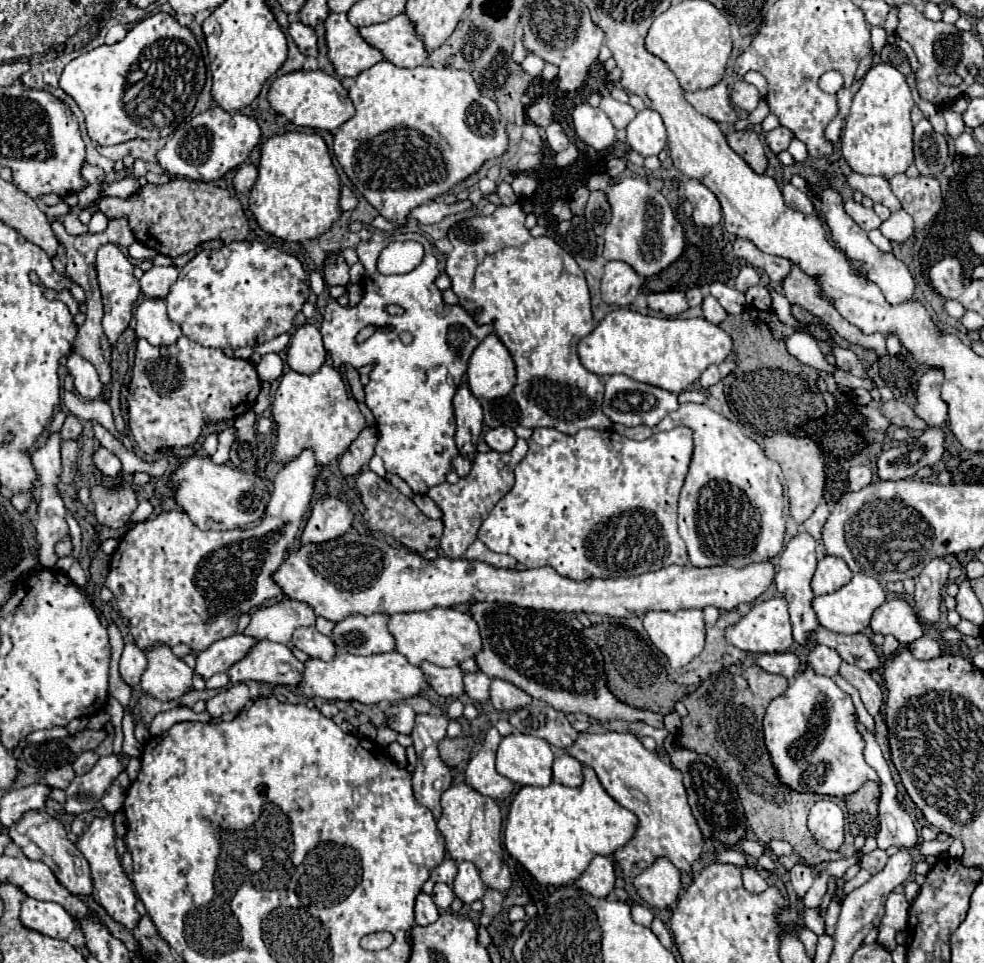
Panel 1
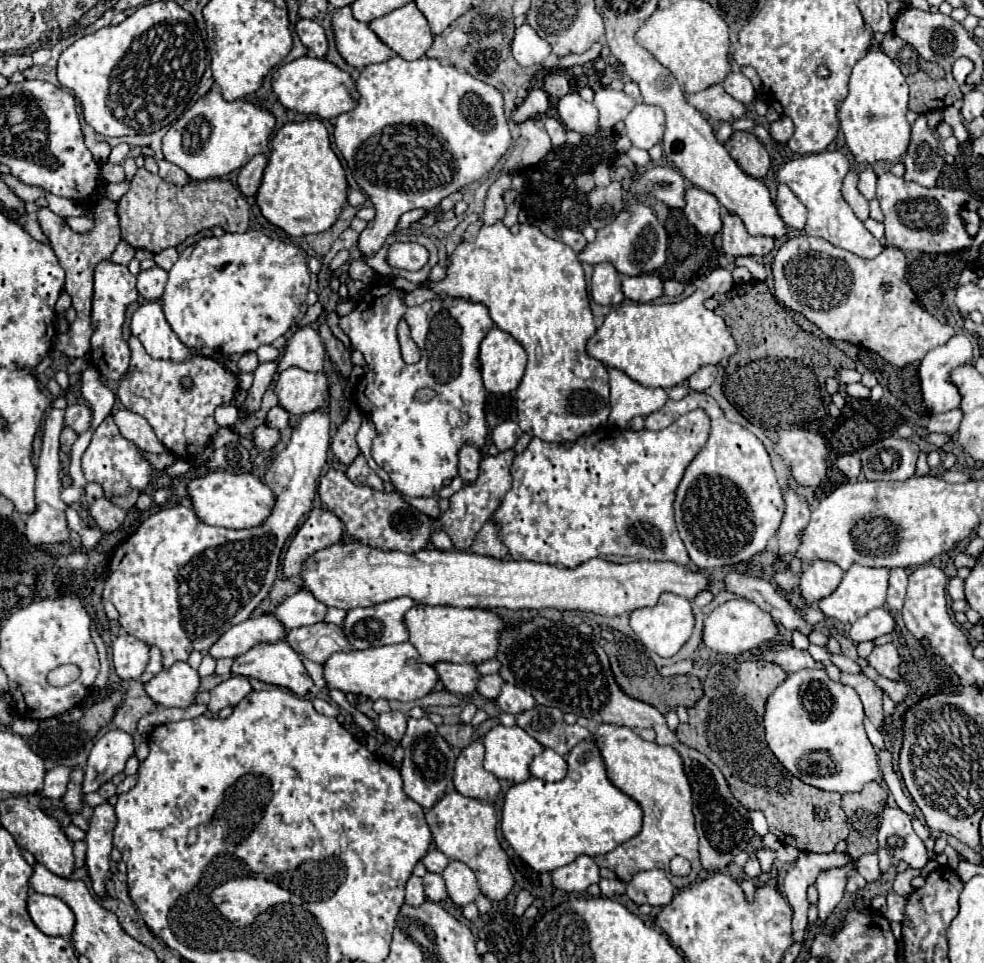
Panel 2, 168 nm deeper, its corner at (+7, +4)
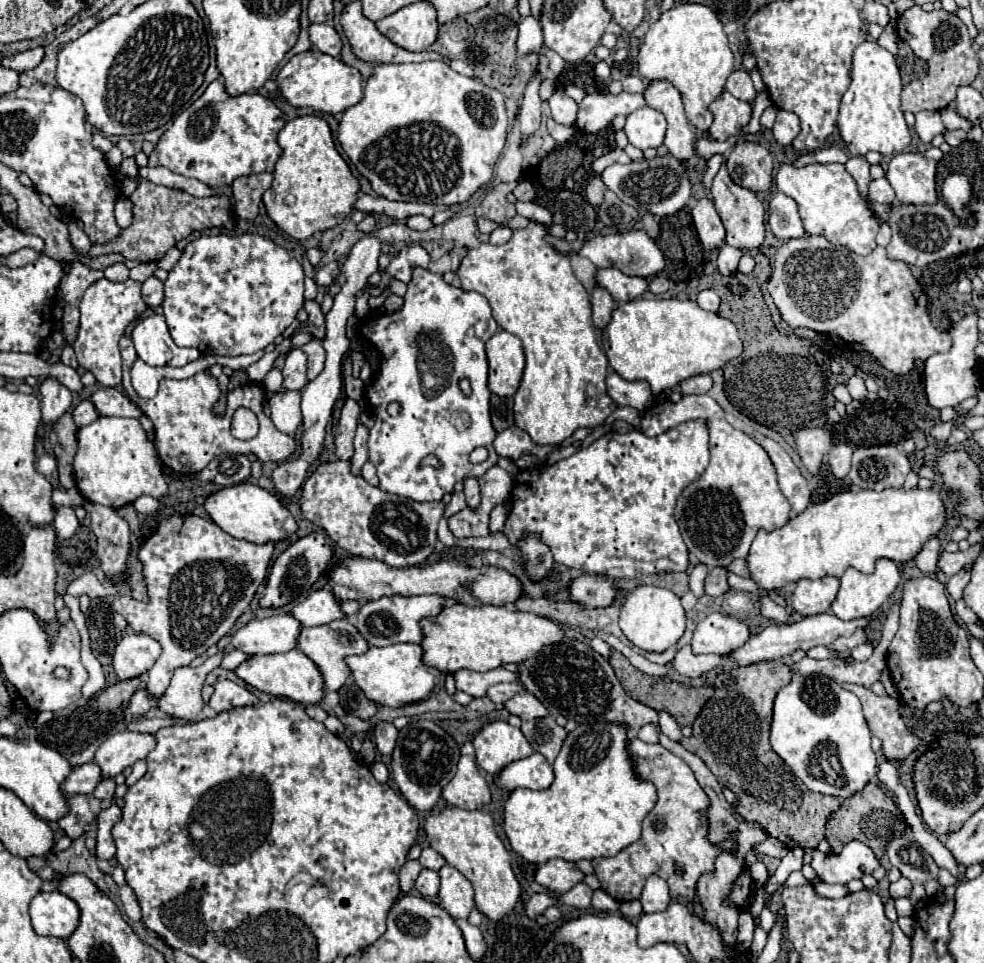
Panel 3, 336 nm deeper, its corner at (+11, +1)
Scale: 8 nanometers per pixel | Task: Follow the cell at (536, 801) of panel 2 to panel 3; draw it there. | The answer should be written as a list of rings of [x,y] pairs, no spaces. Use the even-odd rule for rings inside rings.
[[[583,723],[563,743],[555,759],[555,781],[545,791],[515,789],[503,809],[503,829],[511,849],[529,863],[553,857],[565,861],[613,857],[641,837],[641,823],[657,801],[651,781],[637,775],[627,749],[629,725]]]

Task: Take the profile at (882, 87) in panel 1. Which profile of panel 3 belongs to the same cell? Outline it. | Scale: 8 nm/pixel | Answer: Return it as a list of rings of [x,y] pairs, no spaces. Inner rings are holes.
[[[863,41],[853,55],[853,71],[851,71],[851,85],[845,91],[843,99],[841,99],[841,107],[839,107],[839,119],[837,119],[837,127],[839,133],[849,149],[851,155],[867,155],[869,151],[879,151],[883,155],[895,155],[905,151],[905,147],[911,141],[907,123],[903,119],[903,111],[901,111],[901,73],[897,67],[895,57],[883,49],[881,45],[877,45],[877,41]]]

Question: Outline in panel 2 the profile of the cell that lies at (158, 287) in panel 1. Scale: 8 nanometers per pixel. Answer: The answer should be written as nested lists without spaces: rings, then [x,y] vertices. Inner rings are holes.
[[[149,268],[137,274],[137,290],[145,300],[159,300],[163,286],[167,282],[167,272],[163,268]]]

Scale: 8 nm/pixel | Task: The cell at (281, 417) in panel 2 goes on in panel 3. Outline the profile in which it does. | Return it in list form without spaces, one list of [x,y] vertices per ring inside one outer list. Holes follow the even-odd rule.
[[[289,389],[287,393],[279,391],[269,399],[271,419],[279,431],[291,435],[301,425],[303,415],[299,401],[301,401],[301,391],[289,391]]]

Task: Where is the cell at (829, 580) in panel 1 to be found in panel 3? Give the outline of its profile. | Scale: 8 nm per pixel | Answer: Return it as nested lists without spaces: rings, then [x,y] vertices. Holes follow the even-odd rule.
[[[823,577],[815,581],[803,579],[797,583],[797,589],[791,595],[791,605],[803,617],[827,613],[837,597],[837,589],[839,589],[837,577]]]

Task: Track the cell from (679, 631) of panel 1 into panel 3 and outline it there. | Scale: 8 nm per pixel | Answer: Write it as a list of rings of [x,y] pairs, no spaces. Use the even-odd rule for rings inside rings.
[[[639,585],[633,591],[629,591],[621,603],[619,627],[627,635],[627,639],[639,649],[661,653],[673,647],[683,635],[685,611],[679,603],[679,597],[673,591],[665,587],[655,587],[655,585]]]

